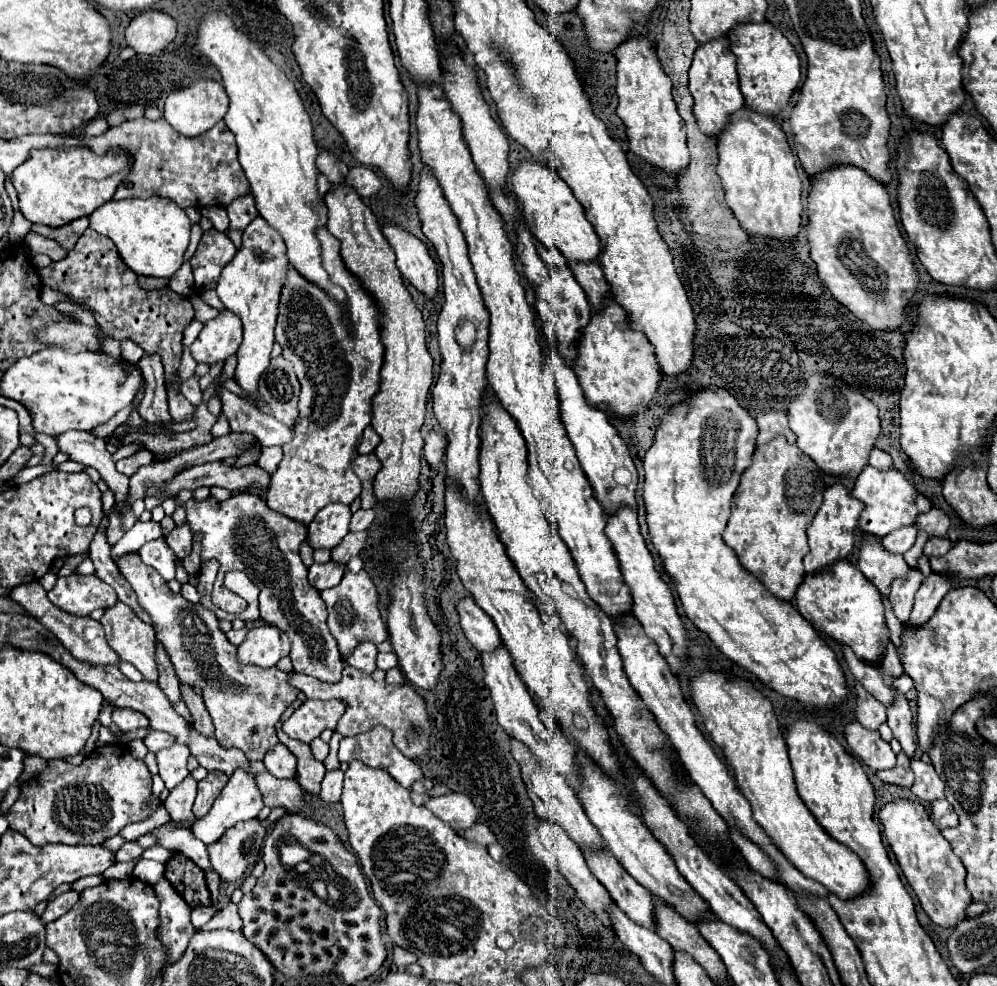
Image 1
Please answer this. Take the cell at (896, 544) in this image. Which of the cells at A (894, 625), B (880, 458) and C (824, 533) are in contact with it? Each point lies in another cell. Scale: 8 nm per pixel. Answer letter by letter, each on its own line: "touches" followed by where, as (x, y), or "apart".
A: apart
B: apart
C: apart

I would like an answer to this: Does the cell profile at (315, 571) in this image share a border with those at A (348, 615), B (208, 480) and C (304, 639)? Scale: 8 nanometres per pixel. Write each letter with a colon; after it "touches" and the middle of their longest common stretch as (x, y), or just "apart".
A: touches (338, 583)
B: apart
C: touches (310, 583)

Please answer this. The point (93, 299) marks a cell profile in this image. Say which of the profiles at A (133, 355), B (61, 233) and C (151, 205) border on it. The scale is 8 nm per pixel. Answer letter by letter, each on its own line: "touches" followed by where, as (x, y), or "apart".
A: touches (135, 343)
B: touches (78, 239)
C: touches (116, 250)

